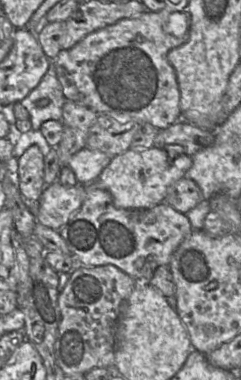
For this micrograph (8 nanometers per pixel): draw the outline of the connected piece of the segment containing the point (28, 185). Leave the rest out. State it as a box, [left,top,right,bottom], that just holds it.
[17,145,45,217]

